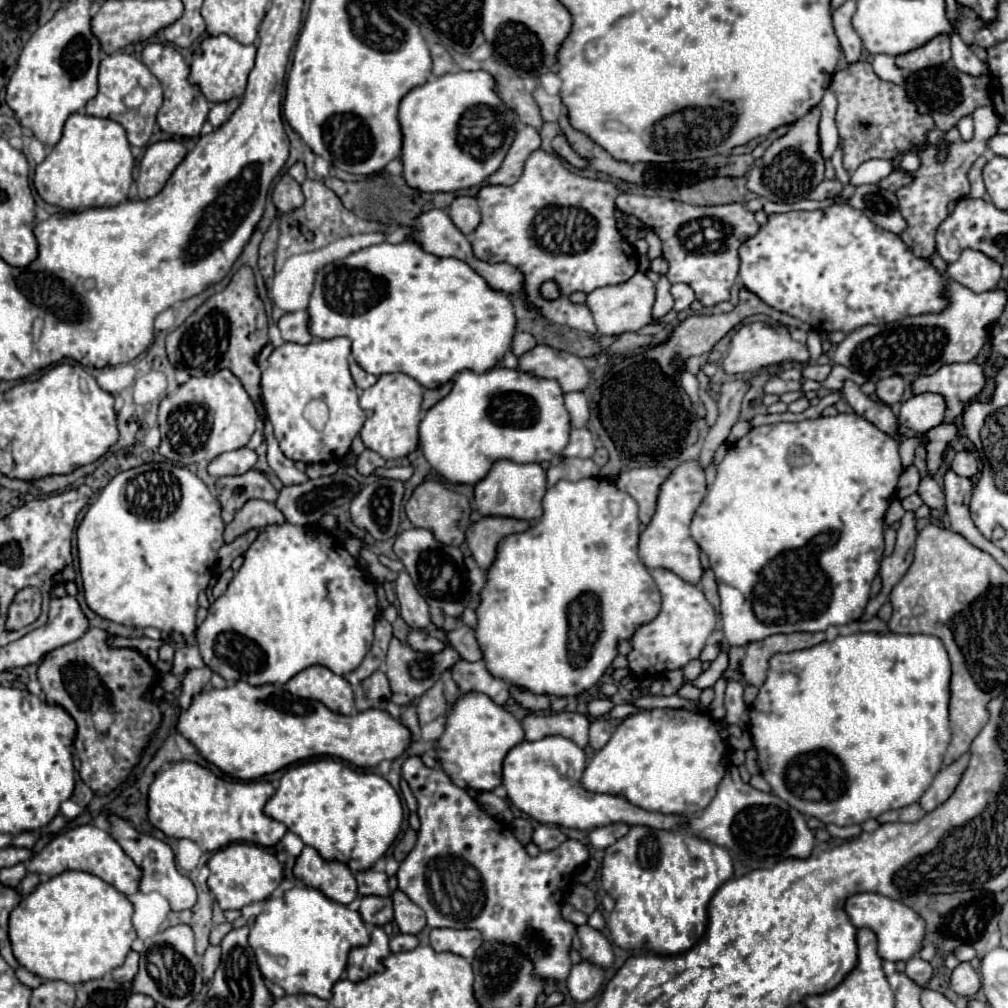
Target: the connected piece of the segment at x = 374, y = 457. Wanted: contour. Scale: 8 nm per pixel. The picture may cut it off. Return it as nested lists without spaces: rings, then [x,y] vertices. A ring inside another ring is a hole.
[[[364,450],[364,452],[358,456],[358,460],[356,460],[356,470],[358,470],[358,474],[362,474],[362,476],[374,474],[376,468],[380,468],[380,466],[384,466],[384,458],[380,458],[380,456],[378,456],[376,452],[372,452],[372,450]]]

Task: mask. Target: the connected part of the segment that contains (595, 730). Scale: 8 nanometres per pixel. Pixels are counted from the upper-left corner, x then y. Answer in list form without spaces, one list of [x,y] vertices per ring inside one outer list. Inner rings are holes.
[[[604,718],[592,720],[592,724],[590,724],[590,746],[592,746],[594,750],[604,748],[606,742],[610,740],[612,732],[614,732],[614,728],[610,726],[608,720],[604,720]]]

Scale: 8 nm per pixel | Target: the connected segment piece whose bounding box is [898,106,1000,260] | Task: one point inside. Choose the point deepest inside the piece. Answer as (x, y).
(924, 203)

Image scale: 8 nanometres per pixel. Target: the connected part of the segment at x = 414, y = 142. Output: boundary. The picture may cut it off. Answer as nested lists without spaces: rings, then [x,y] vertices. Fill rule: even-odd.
[[[456,72],[456,74],[444,74],[444,76],[434,76],[431,73],[428,77],[426,84],[422,86],[416,86],[414,90],[410,90],[402,102],[400,102],[400,114],[398,114],[398,120],[400,120],[400,126],[402,126],[402,176],[406,180],[406,184],[410,188],[416,188],[416,190],[422,190],[422,192],[456,192],[456,190],[464,190],[464,188],[470,188],[470,186],[476,186],[480,184],[482,180],[486,180],[494,170],[498,170],[498,166],[502,164],[512,140],[514,140],[514,128],[516,128],[516,114],[512,110],[508,110],[500,98],[496,96],[494,92],[494,80],[490,74],[486,72]]]

